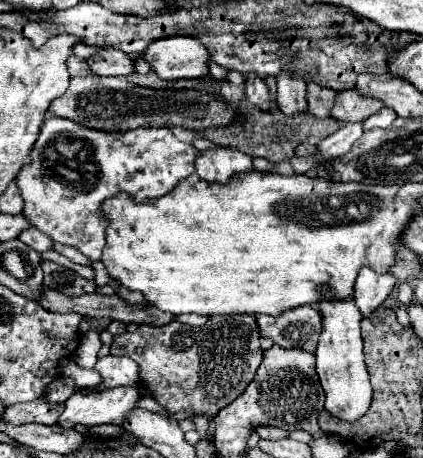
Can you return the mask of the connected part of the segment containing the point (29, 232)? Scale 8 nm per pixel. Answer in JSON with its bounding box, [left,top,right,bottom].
[19,228,53,252]

